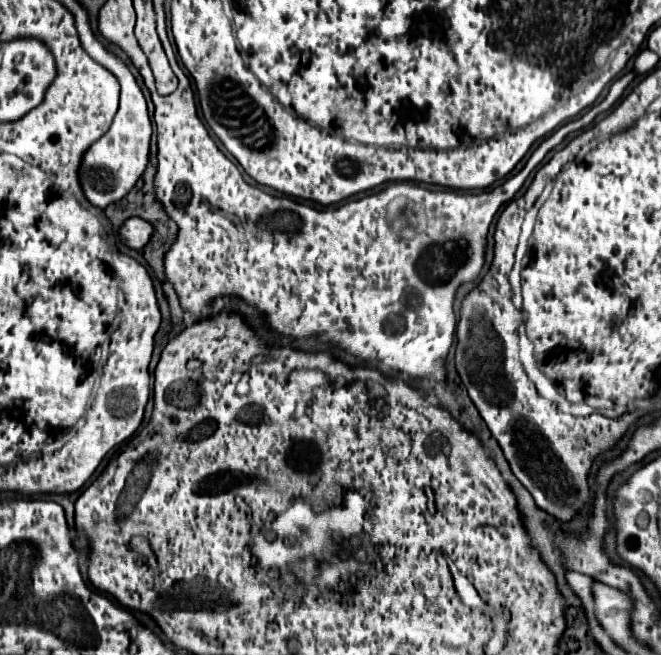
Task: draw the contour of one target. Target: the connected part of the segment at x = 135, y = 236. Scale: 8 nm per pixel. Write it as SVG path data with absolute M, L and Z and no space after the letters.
M128 218L124 222L124 226L120 228L120 240L128 246L128 248L134 248L134 250L142 250L150 236L154 232L154 226L142 218Z

